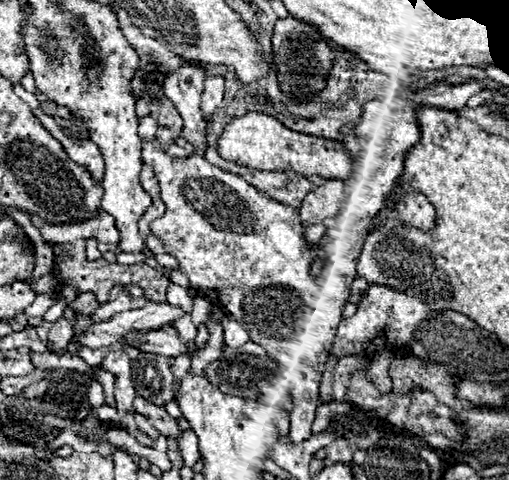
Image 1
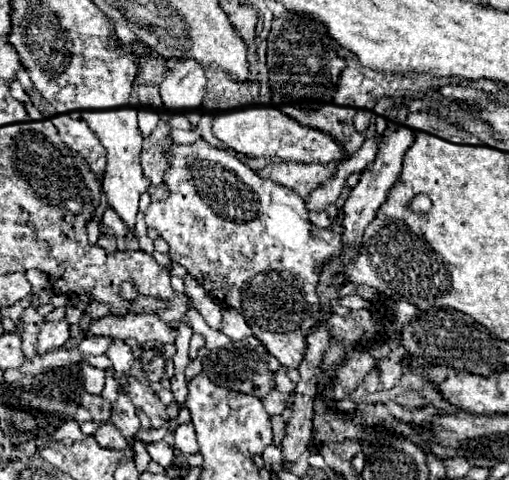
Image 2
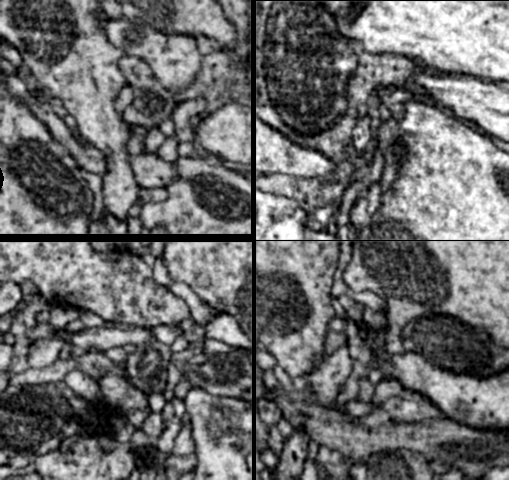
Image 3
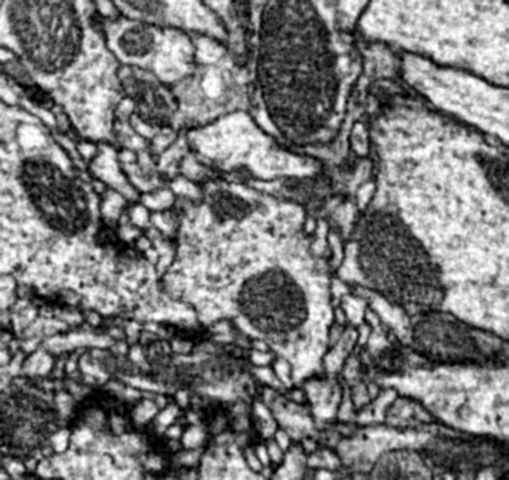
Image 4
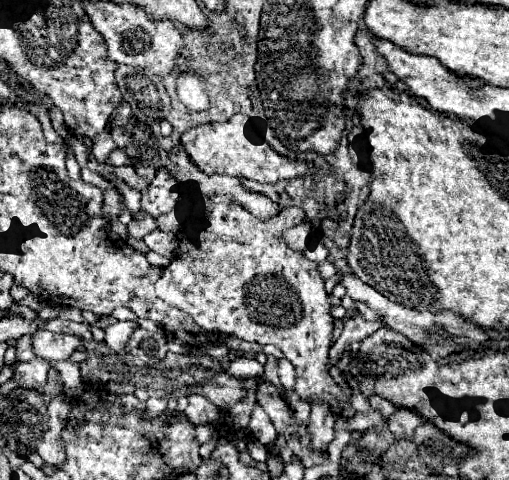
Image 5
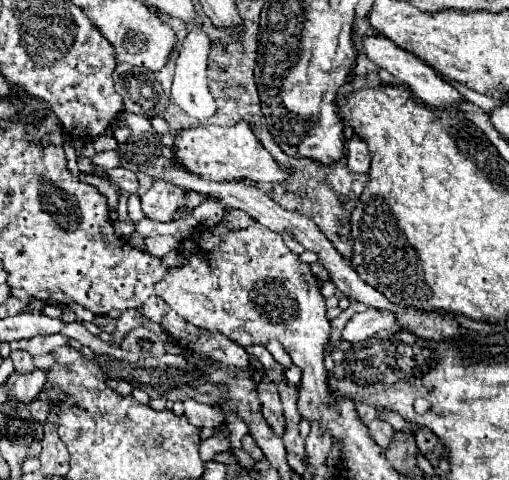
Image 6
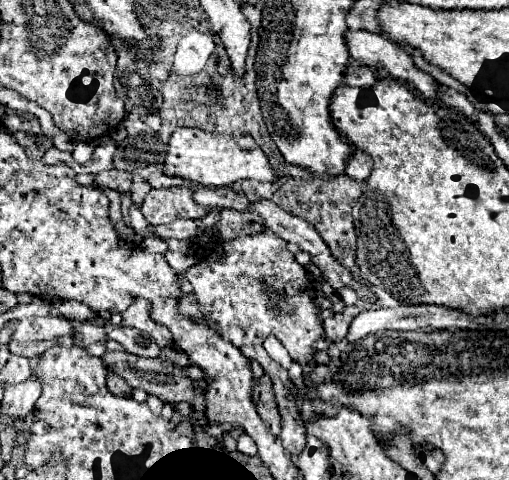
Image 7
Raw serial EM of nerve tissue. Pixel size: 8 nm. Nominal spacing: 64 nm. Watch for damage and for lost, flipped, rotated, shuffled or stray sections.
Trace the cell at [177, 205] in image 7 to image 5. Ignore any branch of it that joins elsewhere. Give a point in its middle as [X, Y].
[158, 200]

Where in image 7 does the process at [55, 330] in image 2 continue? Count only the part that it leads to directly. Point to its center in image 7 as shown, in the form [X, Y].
[18, 401]

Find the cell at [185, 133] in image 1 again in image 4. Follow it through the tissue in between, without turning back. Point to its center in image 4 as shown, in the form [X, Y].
[165, 52]

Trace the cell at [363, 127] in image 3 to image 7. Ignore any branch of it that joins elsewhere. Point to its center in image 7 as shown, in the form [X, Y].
[359, 168]

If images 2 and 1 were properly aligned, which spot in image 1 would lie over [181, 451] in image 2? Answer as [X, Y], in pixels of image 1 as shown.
[179, 459]

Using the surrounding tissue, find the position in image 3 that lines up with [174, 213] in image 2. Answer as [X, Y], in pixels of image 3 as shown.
[169, 216]

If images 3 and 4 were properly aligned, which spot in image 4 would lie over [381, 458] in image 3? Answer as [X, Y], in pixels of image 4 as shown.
[380, 458]

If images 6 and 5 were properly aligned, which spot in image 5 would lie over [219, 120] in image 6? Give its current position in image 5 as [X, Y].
[219, 120]

